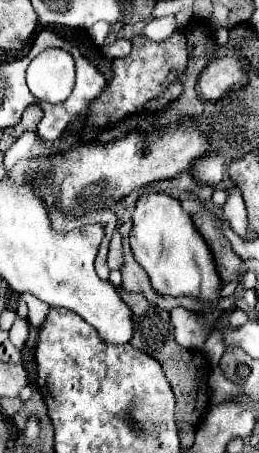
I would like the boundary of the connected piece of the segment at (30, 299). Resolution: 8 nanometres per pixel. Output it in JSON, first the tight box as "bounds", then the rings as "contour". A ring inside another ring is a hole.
{"bounds":[23,293,49,327],"contour":[[[25,293],[23,299],[25,299],[27,307],[29,307],[29,315],[27,315],[29,323],[31,323],[33,327],[39,327],[39,325],[43,323],[43,319],[45,319],[47,311],[49,311],[49,305],[43,303],[43,301],[39,301],[37,297],[33,297],[33,295],[29,295],[29,293]]]}

